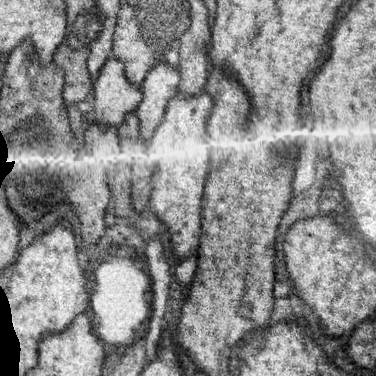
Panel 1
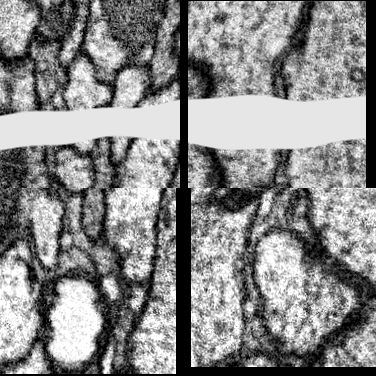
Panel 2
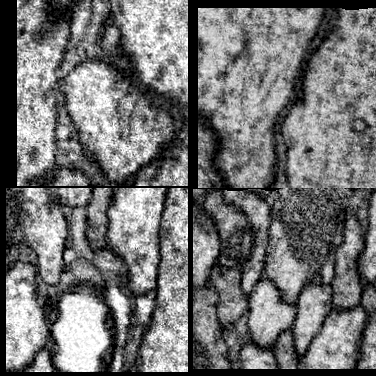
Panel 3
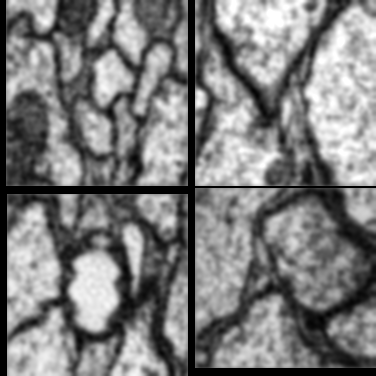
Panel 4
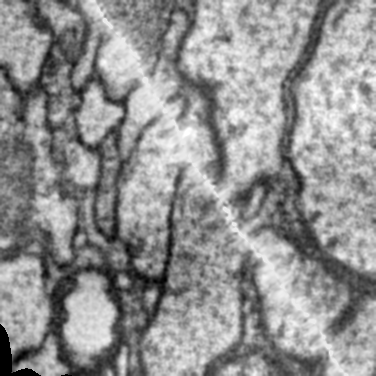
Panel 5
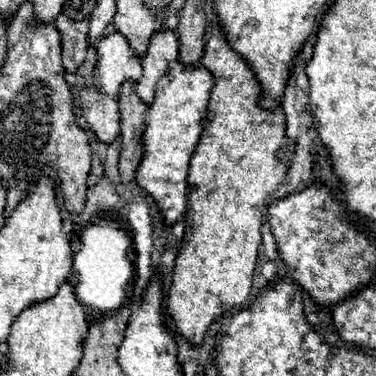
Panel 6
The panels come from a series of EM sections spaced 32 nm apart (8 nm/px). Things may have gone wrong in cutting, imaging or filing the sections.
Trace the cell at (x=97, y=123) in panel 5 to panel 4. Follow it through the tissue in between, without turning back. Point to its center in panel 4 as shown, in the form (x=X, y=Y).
(x=111, y=75)

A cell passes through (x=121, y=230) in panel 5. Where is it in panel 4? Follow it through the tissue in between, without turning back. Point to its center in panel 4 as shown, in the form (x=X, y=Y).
(x=169, y=137)

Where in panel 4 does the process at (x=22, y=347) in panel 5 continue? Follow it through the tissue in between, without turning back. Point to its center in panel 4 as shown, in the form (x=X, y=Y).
(x=25, y=275)

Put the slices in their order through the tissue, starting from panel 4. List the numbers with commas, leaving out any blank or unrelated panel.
4, 6, 1, 3, 2, 5

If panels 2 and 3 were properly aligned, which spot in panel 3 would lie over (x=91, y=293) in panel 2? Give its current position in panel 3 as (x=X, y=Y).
(x=95, y=309)

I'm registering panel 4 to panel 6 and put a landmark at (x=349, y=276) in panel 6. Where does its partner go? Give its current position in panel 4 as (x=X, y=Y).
(x=341, y=291)

